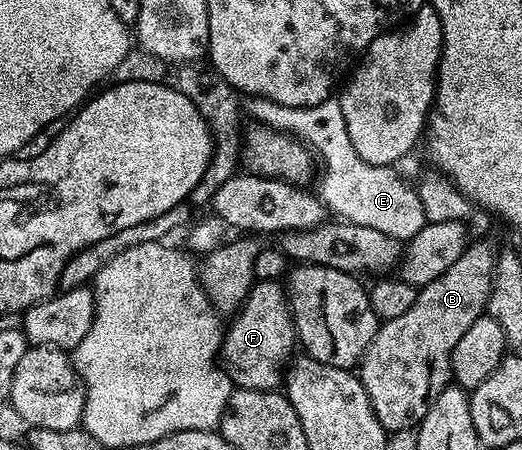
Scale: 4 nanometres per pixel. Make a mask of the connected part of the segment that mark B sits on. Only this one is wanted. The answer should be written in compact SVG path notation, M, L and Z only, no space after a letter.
M470 240L463 255L452 267L447 267L439 279L431 279L431 283L418 288L415 303L411 303L411 308L404 315L378 324L375 339L359 362L359 376L379 423L390 434L401 433L404 429L416 430L427 415L431 403L435 403L437 396L450 384L449 360L455 351L455 343L459 343L467 327L471 327L471 323L475 323L475 319L486 312L493 290L493 272L497 269L498 256L498 250L493 250L491 242Z

